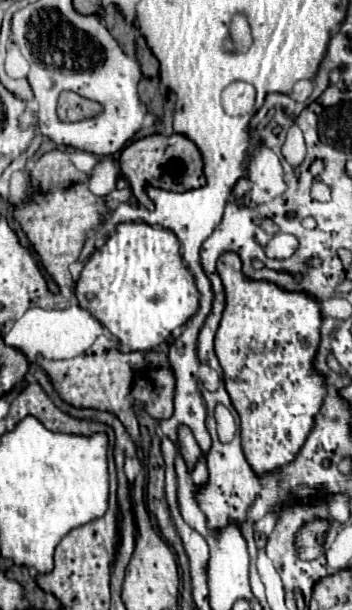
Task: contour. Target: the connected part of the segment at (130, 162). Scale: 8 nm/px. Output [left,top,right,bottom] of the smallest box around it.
[120,134,206,210]

